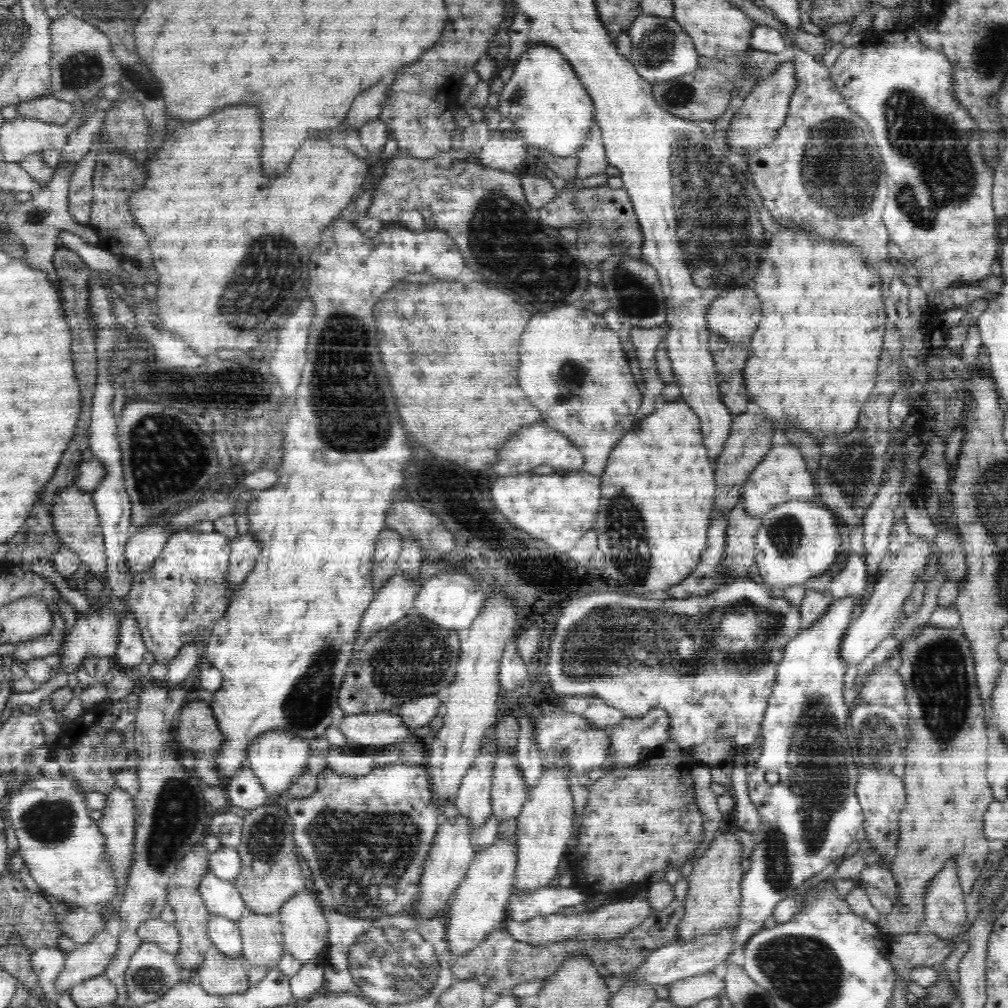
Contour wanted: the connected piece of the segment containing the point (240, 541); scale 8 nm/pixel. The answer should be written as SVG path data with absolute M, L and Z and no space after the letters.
M251 532L247 535L231 539L231 554L225 581L229 586L237 588L241 585L247 574L254 568L256 558L260 554L259 542Z

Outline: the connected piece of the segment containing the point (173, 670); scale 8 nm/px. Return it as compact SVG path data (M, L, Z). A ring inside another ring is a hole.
M186 643L178 651L172 660L166 664L168 674L166 681L162 682L164 687L170 691L178 692L182 689L182 684L186 677L198 667L198 658L204 652L204 643Z

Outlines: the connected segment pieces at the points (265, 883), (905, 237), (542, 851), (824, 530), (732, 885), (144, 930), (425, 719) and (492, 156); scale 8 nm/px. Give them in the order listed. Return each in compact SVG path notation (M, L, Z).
M268 804L249 811L244 818L242 841L236 847L242 868L234 880L234 885L240 891L246 909L258 914L278 914L291 897L305 890L307 879L296 862L292 819L286 811Z
M909 22L898 26L891 33L884 35L882 40L878 40L878 44L870 43L870 46L862 48L854 48L853 46L844 46L841 54L838 56L834 65L829 69L832 81L835 82L838 92L842 94L848 106L855 110L867 123L872 130L872 136L877 149L882 154L881 159L884 163L887 182L887 201L883 209L883 223L889 234L889 240L898 244L903 252L902 257L910 260L917 268L921 279L918 280L920 288L930 295L934 290L948 290L948 286L956 286L956 280L964 280L964 282L980 282L986 276L992 276L990 268L998 258L998 242L996 238L996 211L992 205L992 186L994 176L994 166L996 162L985 162L984 150L981 148L981 142L985 138L985 134L981 130L977 130L977 121L969 116L965 108L961 105L960 100L954 97L953 89L950 84L953 82L954 72L952 72L952 64L948 64L949 57L945 53L938 52L933 48L928 48L922 44L921 37L917 35L915 28Z
M554 768L546 770L544 776L540 776L538 785L529 790L527 802L522 807L518 820L517 847L518 858L515 870L513 888L522 893L534 893L540 888L547 888L556 884L558 866L562 857L570 854L568 840L573 834L573 822L575 820L573 797L570 787L574 784L568 782L568 768Z
M795 499L783 501L782 504L775 505L761 517L761 525L755 536L755 565L757 574L762 576L762 582L771 588L790 588L798 584L804 584L810 578L822 576L826 570L829 570L837 562L838 551L841 540L838 528L838 521L823 504L811 502L808 499Z
M726 834L713 840L703 856L694 861L694 867L688 878L688 895L684 901L685 913L678 925L677 941L692 940L694 936L710 933L710 930L738 924L742 902L741 880L745 875L740 868L742 851L744 844L740 844L734 834Z
M160 916L145 920L138 928L137 935L141 938L141 942L156 942L170 954L178 954L180 945L180 935L175 925L169 925Z
M420 696L398 708L398 715L409 728L425 727L436 716L443 701L443 696Z
M495 131L477 158L484 167L516 173L528 156L529 147L524 144L524 137L508 138L500 131Z

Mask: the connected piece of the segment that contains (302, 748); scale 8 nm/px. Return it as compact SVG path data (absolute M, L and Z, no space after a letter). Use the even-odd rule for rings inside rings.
M270 731L249 744L247 761L264 791L276 797L284 795L284 790L290 788L292 780L306 772L308 759L312 754L308 740L284 731Z

